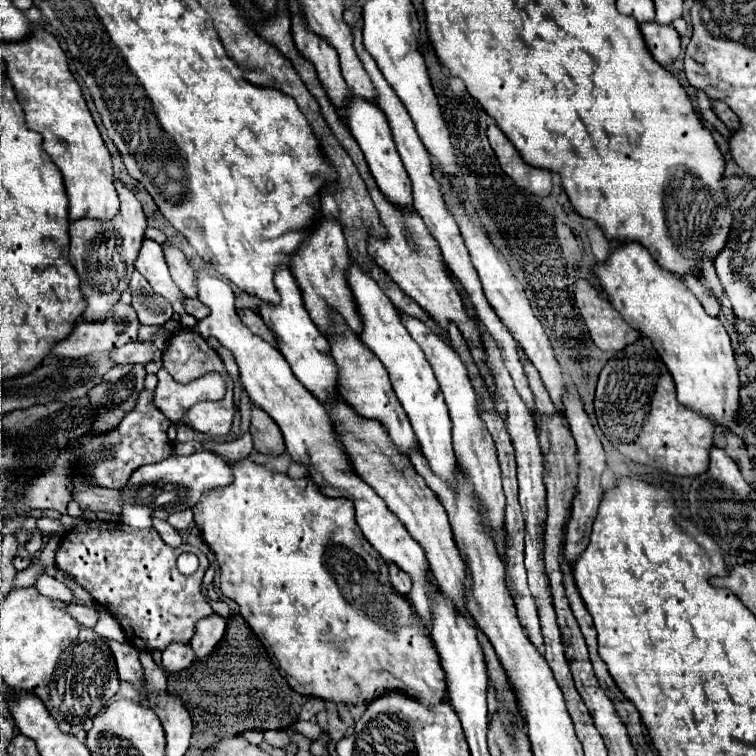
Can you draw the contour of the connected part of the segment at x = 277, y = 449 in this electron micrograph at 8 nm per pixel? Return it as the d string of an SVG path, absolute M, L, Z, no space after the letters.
M252 407L250 433L254 437L256 451L260 451L264 455L274 455L274 457L286 453L280 427L276 427L272 417L266 411L262 411L260 407Z

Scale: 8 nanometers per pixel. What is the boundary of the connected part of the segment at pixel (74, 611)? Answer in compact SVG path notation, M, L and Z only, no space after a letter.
M56 601L56 605L62 605L74 619L78 619L78 623L86 625L86 627L94 627L98 623L98 611L94 607L84 607L84 605L66 605L62 601Z

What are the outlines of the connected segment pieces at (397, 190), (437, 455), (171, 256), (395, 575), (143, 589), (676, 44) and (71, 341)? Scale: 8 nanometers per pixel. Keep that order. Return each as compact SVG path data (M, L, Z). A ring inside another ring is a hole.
M352 97L348 101L346 107L346 125L352 131L354 139L358 141L368 167L376 179L376 185L380 191L384 191L384 197L388 201L392 201L394 207L402 207L402 209L412 209L412 187L410 187L410 179L408 173L404 171L404 163L396 151L396 145L392 143L392 131L388 129L388 121L384 119L384 113L370 101L366 99L358 99Z
M352 263L348 269L348 283L356 297L358 311L364 321L364 331L360 335L362 343L384 363L384 367L390 375L394 393L412 423L412 429L416 431L418 443L420 443L422 453L426 455L432 471L440 479L444 479L444 483L452 485L456 479L456 459L454 459L454 451L452 451L452 425L450 425L448 407L444 403L440 385L436 381L436 375L434 375L424 351L418 347L418 343L410 337L406 327L402 325L400 313L396 311L392 301L384 295L384 291L378 287L378 283L372 277L368 277L364 271L360 271L360 267L356 263Z
M164 243L164 253L166 253L166 263L168 263L168 269L170 269L170 275L172 279L176 281L176 285L182 289L182 293L186 297L192 297L196 299L198 297L198 287L196 287L196 275L190 267L190 263L186 261L184 253L172 245L172 243Z
M388 565L390 567L390 579L392 579L392 585L396 587L396 591L398 593L402 593L402 595L408 595L408 591L412 589L412 579L410 579L410 575L408 573L402 573L400 571L400 567L398 565Z
M82 521L74 529L70 529L66 535L62 535L60 549L56 553L56 565L70 573L90 595L92 599L108 609L114 617L118 617L128 643L142 651L164 651L172 641L188 643L194 635L194 625L198 619L212 615L212 607L206 603L206 599L200 593L202 577L208 569L206 555L184 543L180 547L166 545L156 529L134 529L130 525L124 525L120 521ZM180 553L196 553L200 559L200 567L192 575L182 575L176 567L176 559Z
M642 23L640 25L642 35L646 39L646 45L650 53L656 57L660 65L670 65L680 55L680 35L672 25L660 25L660 23Z
M118 301L112 311L108 313L108 317L104 321L80 321L74 329L74 333L60 341L52 353L60 359L66 359L66 357L72 357L72 359L80 359L84 355L90 355L90 353L96 353L96 351L112 351L116 347L122 347L130 341L136 341L138 339L138 329L140 329L140 321L136 317L136 311L132 305L124 305L122 301Z

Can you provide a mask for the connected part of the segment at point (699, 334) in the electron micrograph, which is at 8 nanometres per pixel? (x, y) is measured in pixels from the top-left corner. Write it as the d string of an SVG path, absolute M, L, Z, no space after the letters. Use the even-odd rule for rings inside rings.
M640 243L616 247L606 263L596 265L596 275L608 301L634 329L646 335L674 377L678 401L704 415L722 429L738 427L740 377L730 337L716 317L706 315L700 301L670 271L662 269Z

